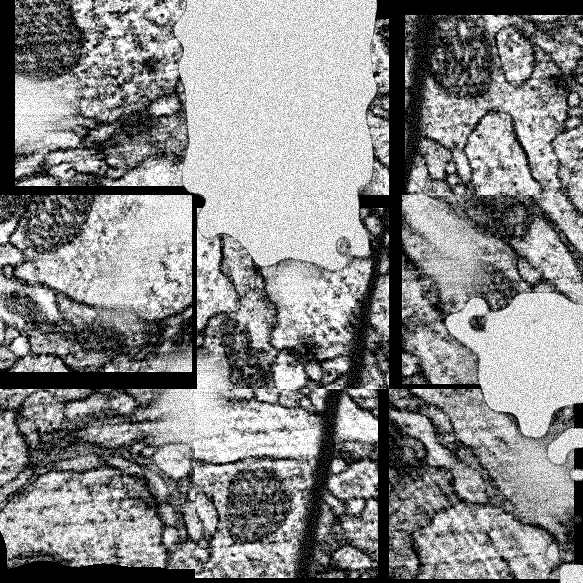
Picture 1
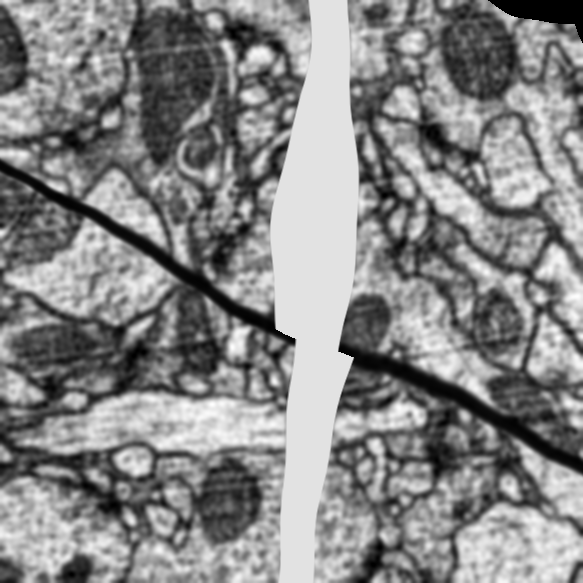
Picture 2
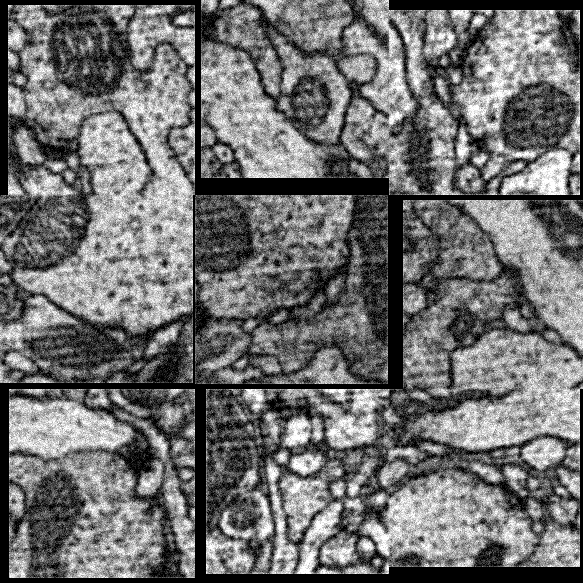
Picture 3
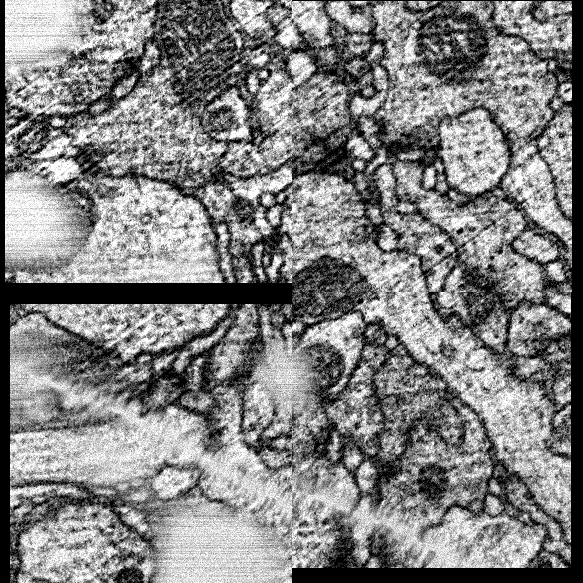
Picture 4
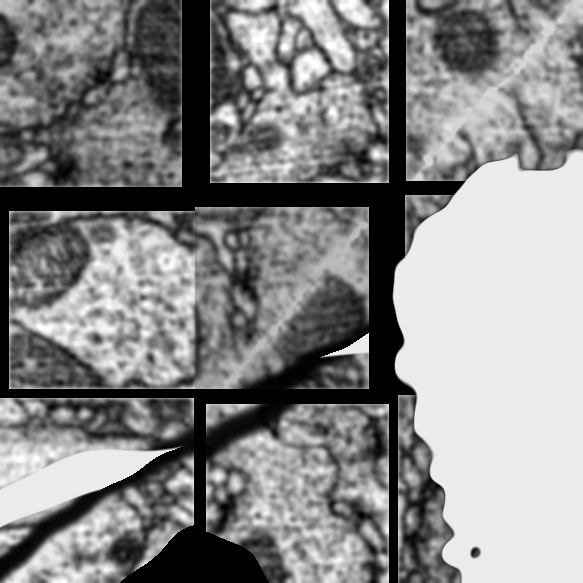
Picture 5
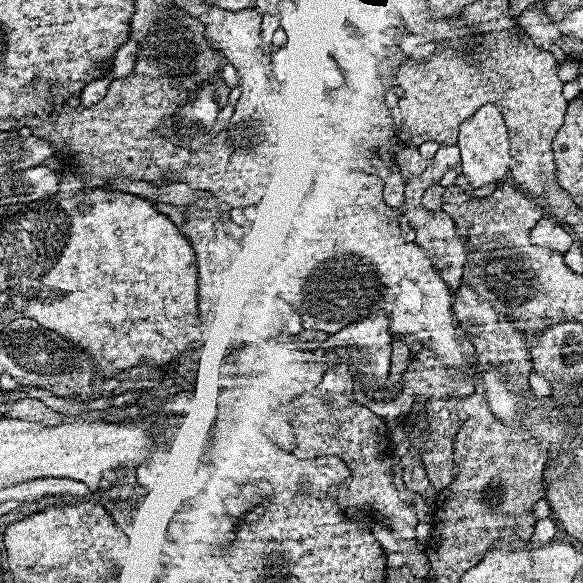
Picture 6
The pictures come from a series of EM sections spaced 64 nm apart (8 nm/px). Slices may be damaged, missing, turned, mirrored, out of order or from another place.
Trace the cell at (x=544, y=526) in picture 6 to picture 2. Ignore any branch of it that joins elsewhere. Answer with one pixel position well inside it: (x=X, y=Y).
(x=509, y=484)

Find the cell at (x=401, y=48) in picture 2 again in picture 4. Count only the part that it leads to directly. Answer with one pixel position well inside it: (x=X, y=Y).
(x=337, y=6)

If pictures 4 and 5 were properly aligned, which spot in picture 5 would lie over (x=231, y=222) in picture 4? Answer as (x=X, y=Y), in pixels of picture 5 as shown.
(x=196, y=264)

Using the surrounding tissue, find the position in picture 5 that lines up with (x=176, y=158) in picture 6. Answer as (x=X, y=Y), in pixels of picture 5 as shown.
(x=173, y=162)

